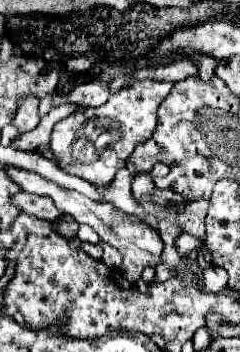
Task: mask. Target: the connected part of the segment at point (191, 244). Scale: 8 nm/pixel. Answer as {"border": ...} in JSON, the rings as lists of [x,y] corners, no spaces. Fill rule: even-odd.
{"border":[[[187,232],[180,234],[175,241],[175,247],[181,256],[185,256],[192,250],[199,250],[199,246],[201,246],[201,240],[191,236],[191,234],[187,234]]]}

